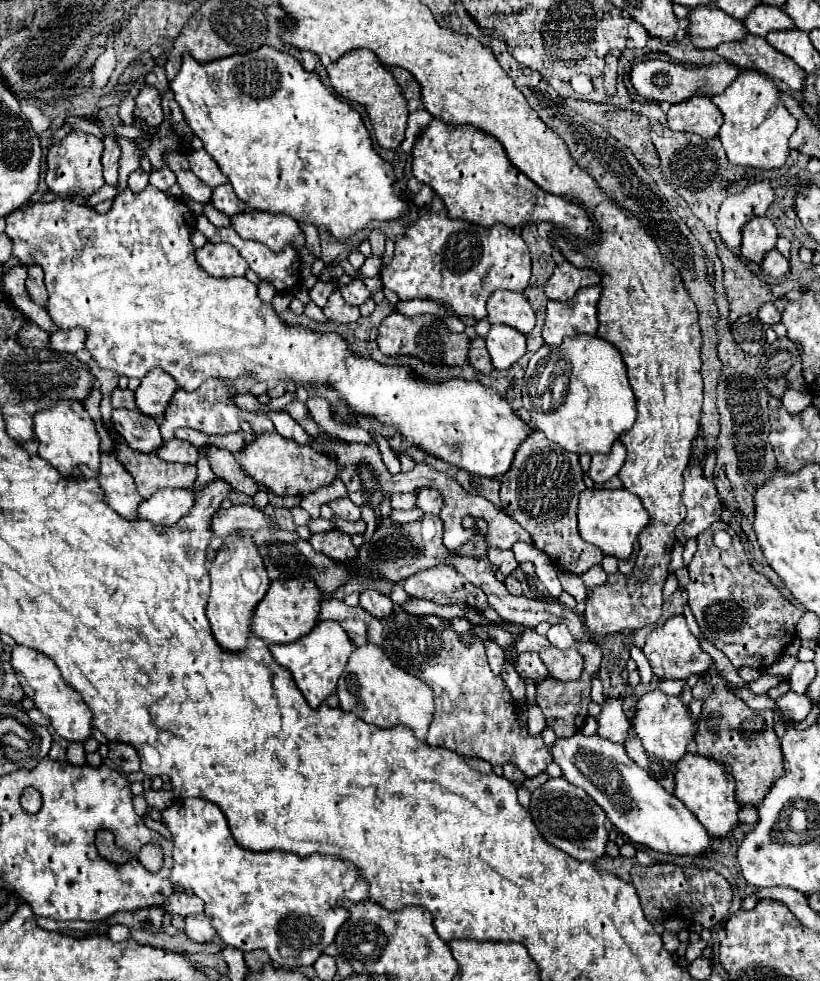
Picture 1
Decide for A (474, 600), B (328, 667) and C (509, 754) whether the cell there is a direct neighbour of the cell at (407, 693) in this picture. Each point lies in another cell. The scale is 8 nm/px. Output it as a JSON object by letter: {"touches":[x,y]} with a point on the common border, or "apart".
{"A":"apart","B":{"touches":[343,670]},"C":{"touches":[409,673]}}

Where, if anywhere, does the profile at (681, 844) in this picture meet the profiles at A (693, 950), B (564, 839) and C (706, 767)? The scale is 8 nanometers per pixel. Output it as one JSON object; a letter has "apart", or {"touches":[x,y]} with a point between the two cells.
{"A":"apart","B":{"touches":[587,795]},"C":{"touches":[693,814]}}

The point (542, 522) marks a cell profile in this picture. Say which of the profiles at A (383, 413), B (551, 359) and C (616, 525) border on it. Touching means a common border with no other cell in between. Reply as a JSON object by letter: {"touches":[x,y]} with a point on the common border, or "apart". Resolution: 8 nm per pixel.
{"A":{"touches":[515,451]},"B":{"touches":[555,442]},"C":{"touches":[577,526]}}

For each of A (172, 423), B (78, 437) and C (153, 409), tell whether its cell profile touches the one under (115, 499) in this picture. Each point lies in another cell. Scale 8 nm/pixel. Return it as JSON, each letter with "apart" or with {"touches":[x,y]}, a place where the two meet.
{"A":"apart","B":{"touches":[99,461]},"C":"apart"}

